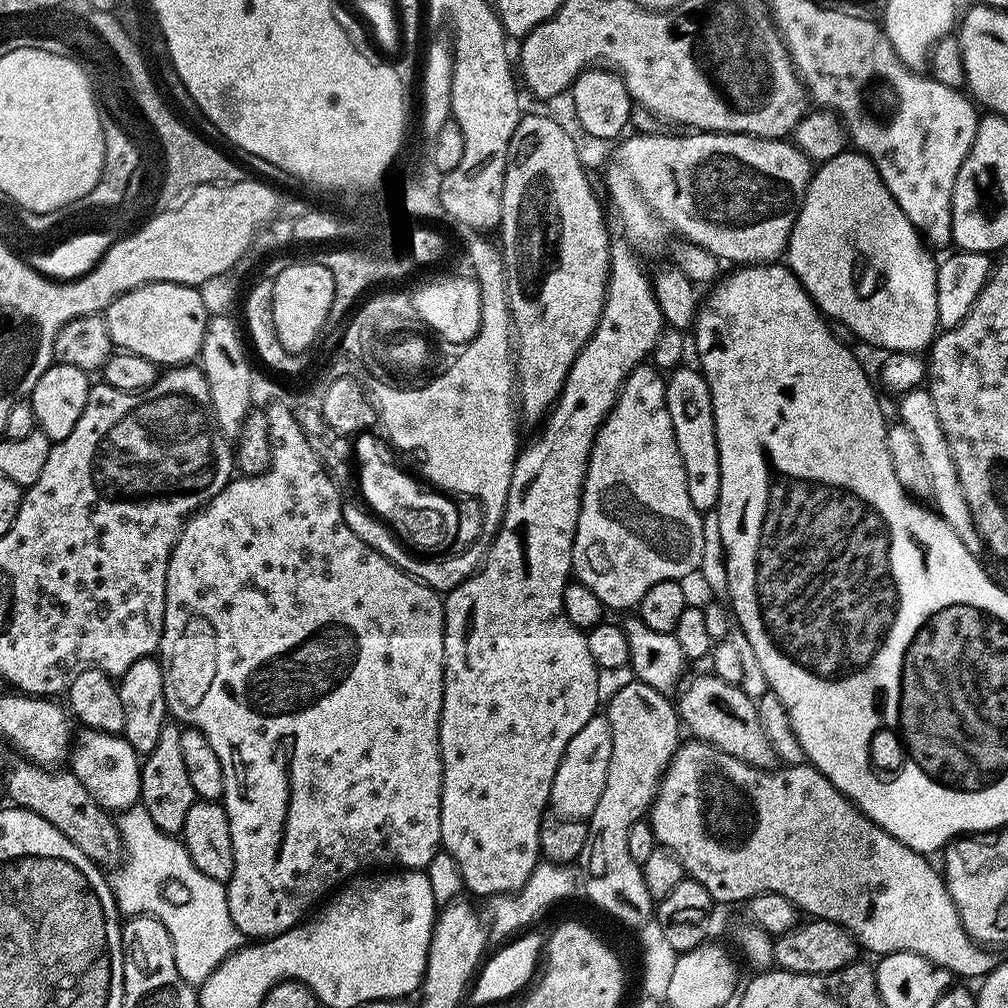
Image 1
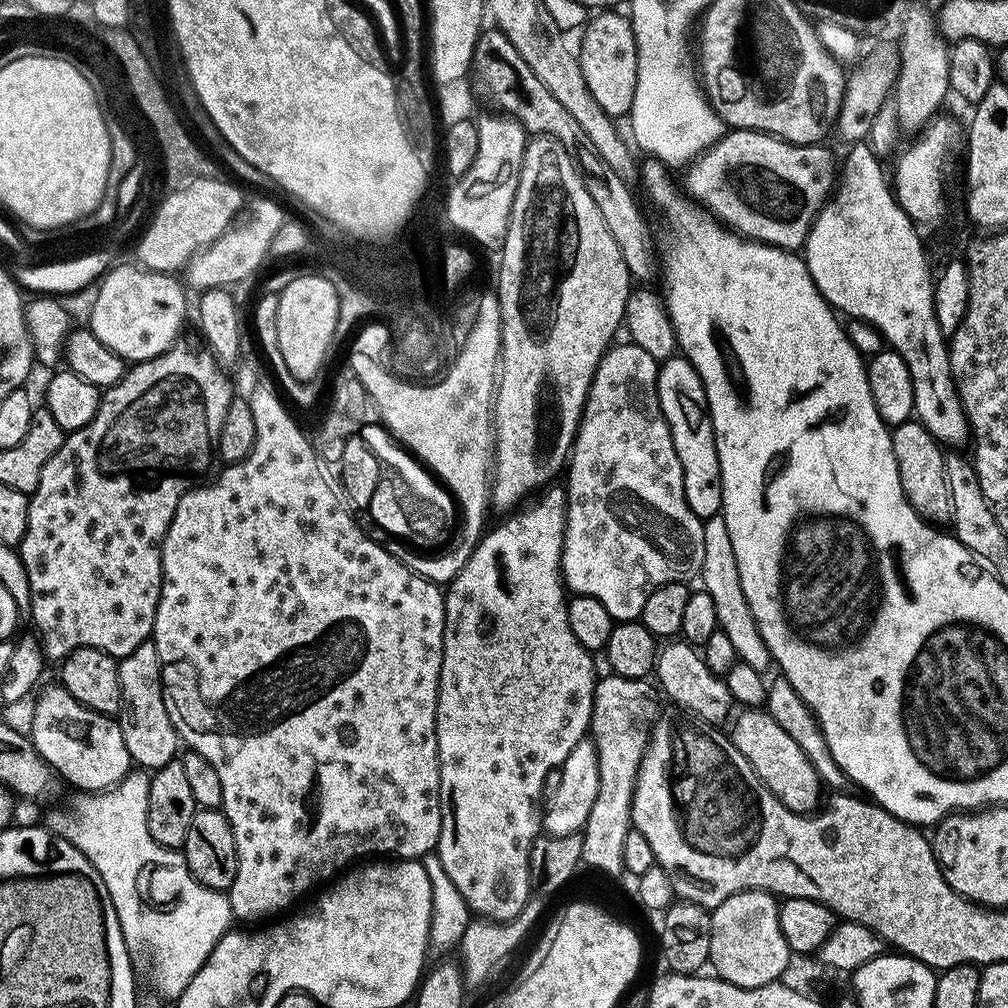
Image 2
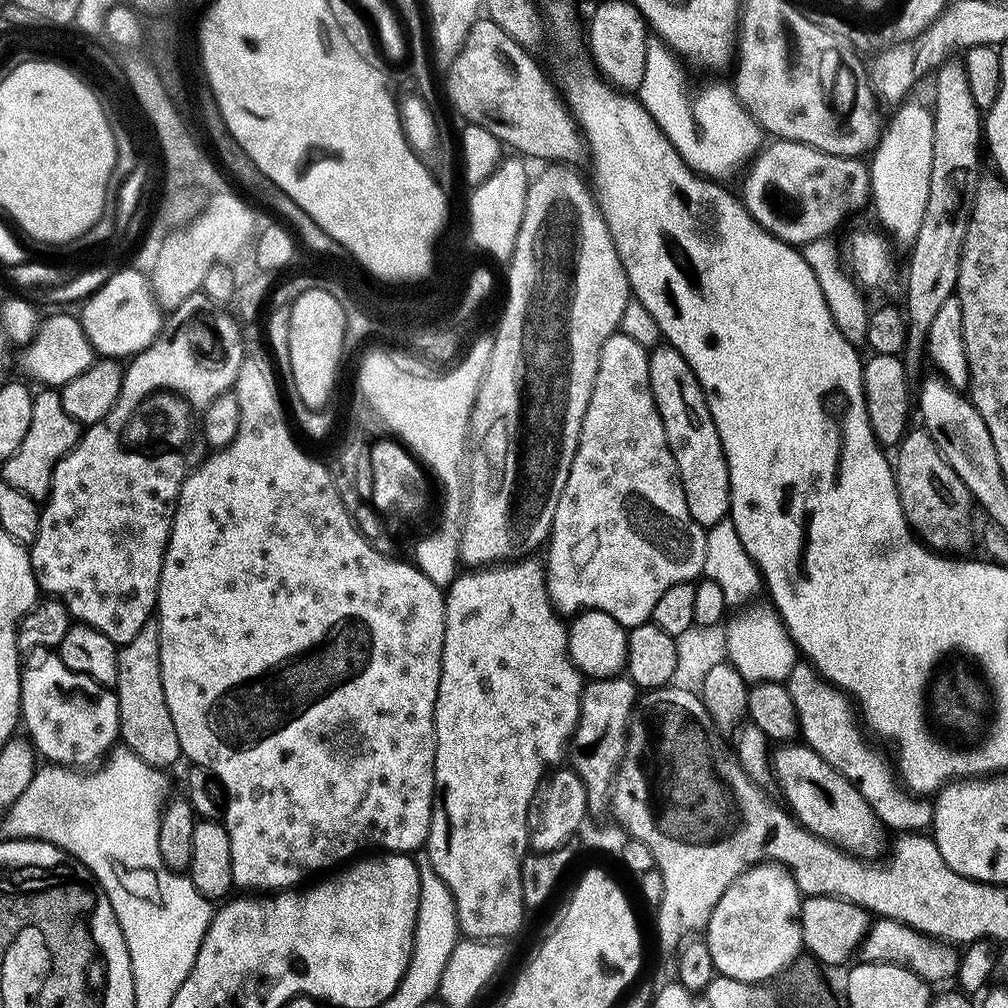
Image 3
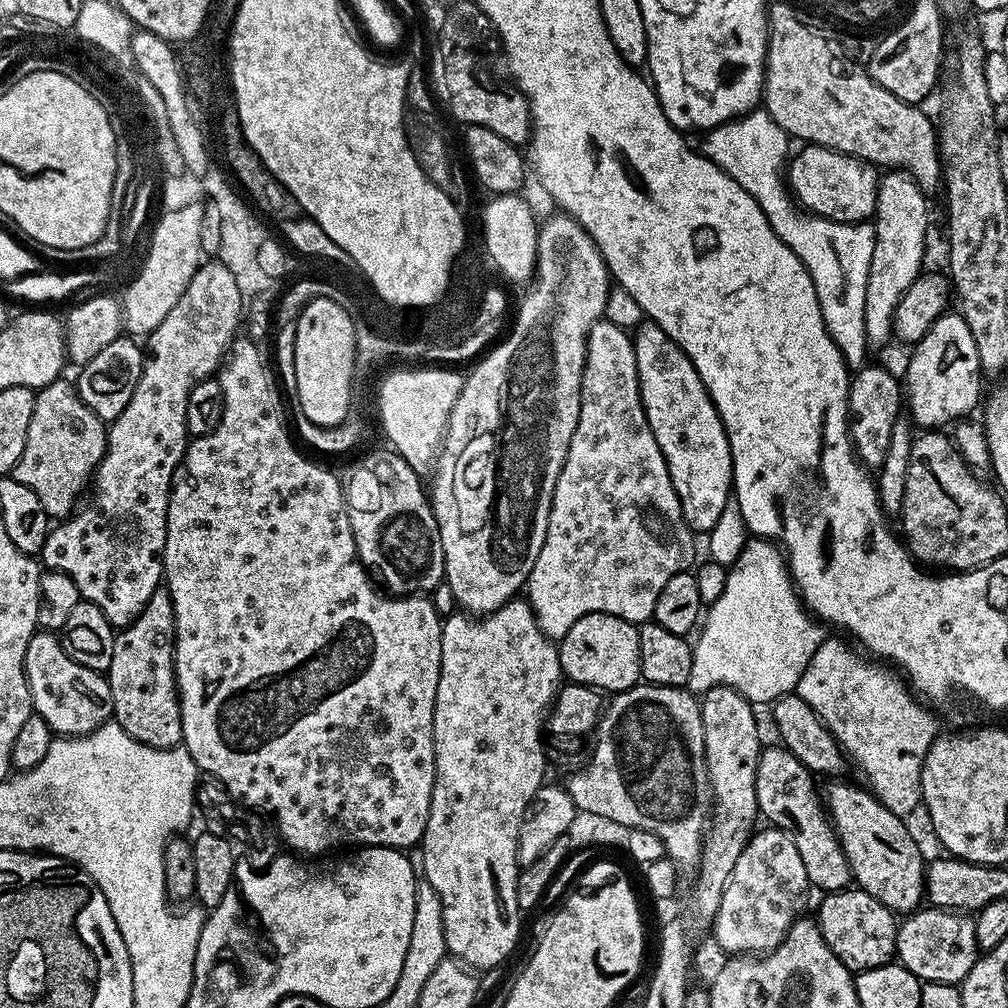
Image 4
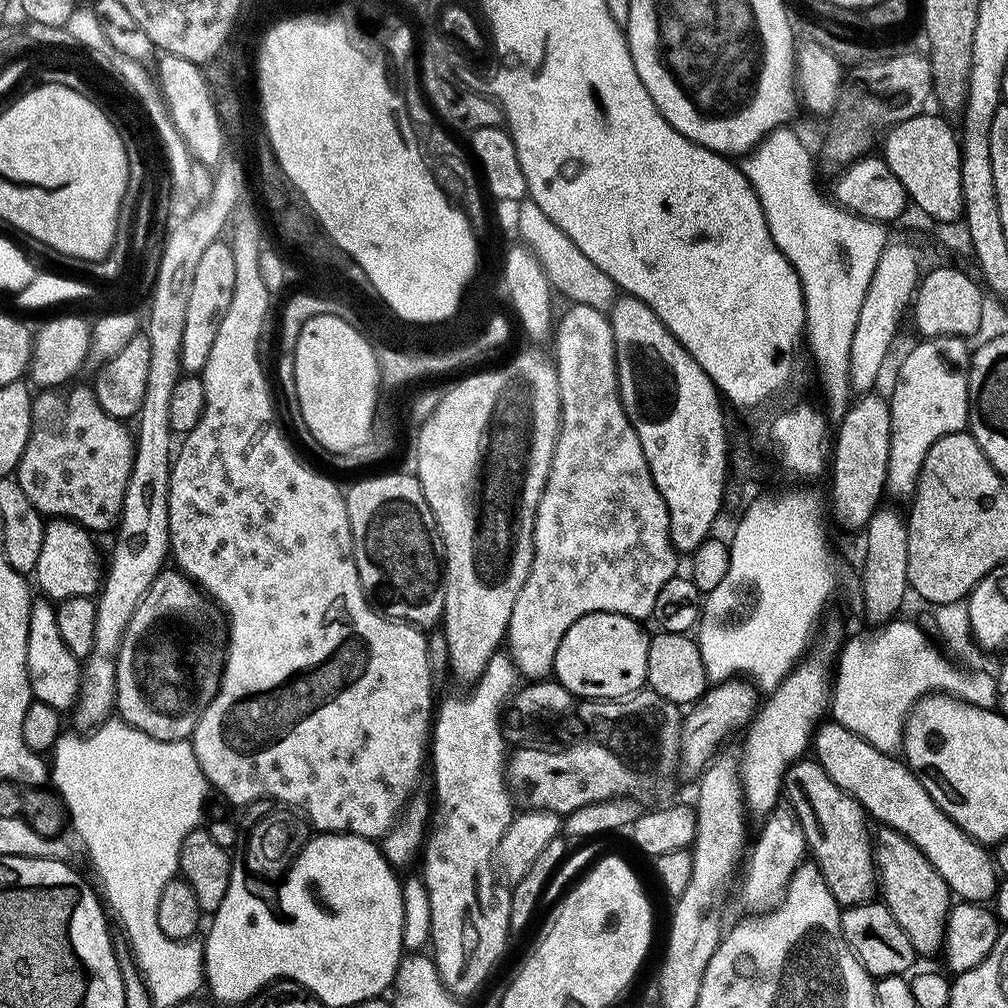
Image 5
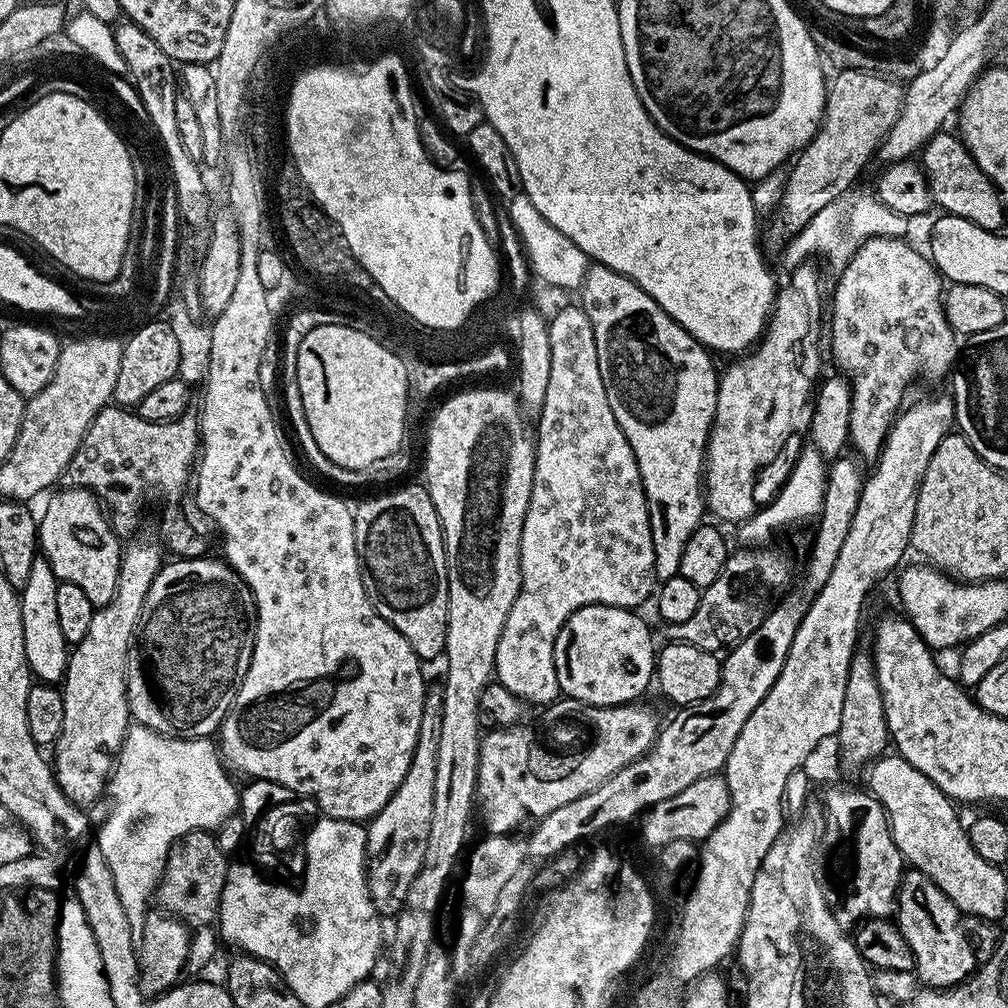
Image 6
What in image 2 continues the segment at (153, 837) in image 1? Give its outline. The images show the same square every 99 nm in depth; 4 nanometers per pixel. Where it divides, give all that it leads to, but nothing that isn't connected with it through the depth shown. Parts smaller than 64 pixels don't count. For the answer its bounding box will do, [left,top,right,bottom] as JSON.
[46,770,234,1002]

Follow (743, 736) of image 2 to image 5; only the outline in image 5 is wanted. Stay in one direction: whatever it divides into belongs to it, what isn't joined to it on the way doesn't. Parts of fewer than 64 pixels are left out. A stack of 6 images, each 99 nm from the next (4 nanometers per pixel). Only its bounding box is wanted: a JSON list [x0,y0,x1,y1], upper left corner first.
[874,827,950,956]

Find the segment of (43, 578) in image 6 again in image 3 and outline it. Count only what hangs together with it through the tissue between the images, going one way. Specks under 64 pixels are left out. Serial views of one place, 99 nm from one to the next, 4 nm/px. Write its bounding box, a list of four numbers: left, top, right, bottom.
[20,648,120,770]

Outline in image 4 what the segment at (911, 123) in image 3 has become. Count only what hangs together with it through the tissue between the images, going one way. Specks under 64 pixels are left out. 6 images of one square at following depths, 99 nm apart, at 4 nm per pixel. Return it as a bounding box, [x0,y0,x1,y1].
[865,170,929,345]

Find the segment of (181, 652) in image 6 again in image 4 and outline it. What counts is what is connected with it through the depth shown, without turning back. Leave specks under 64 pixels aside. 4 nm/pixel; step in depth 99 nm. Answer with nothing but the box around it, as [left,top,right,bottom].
[106,590,183,748]

